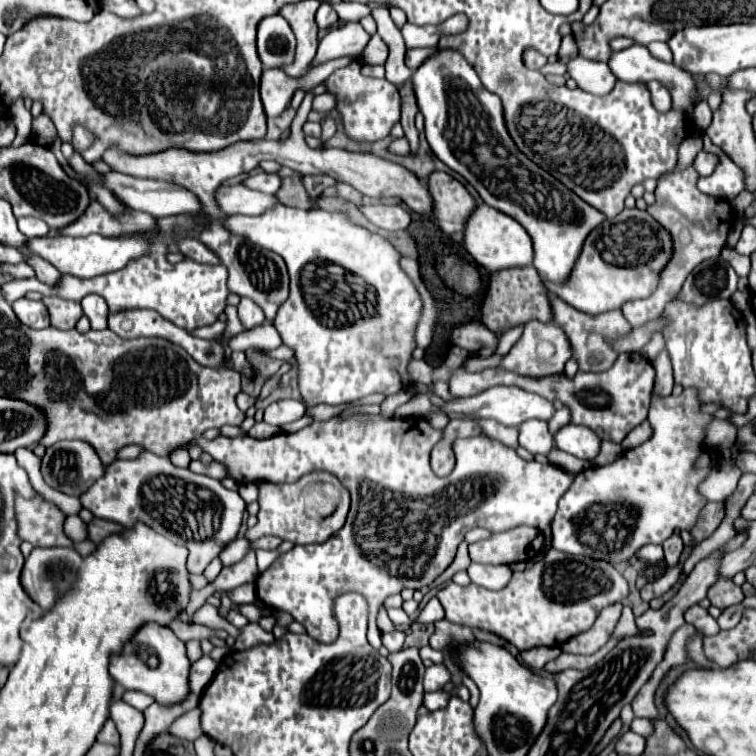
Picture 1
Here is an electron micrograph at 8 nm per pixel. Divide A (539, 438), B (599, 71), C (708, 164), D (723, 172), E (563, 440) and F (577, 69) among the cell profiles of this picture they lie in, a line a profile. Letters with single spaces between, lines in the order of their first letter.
A
B F
C
D
E

